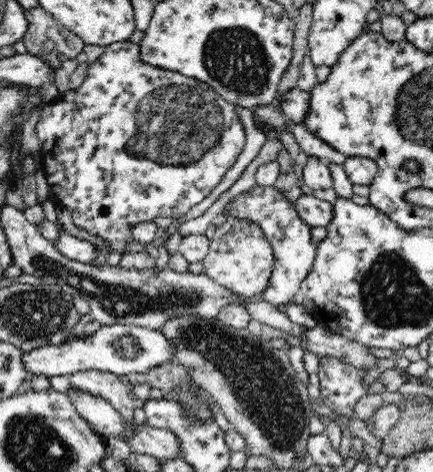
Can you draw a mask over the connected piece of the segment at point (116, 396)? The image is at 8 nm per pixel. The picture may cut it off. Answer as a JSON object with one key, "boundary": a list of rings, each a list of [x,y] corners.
{"boundary":[[[82,370],[66,376],[48,377],[51,389],[63,394],[74,390],[90,393],[109,401],[122,415],[125,426],[135,422],[135,409],[130,386],[120,381],[116,374],[101,370]]]}

